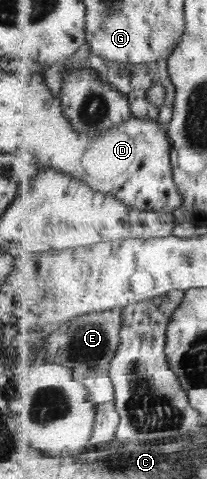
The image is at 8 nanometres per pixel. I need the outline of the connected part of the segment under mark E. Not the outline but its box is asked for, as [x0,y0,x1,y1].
[44,309,124,372]

